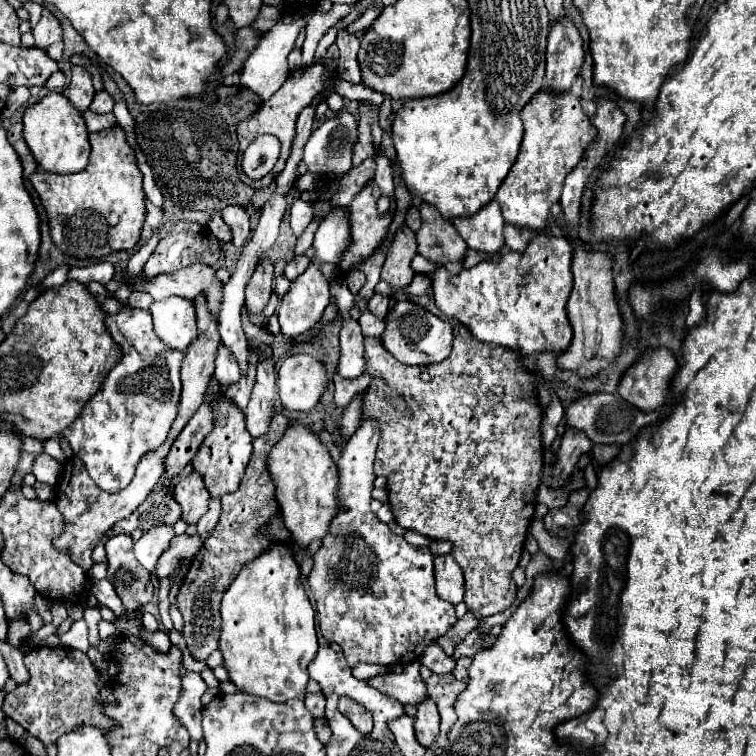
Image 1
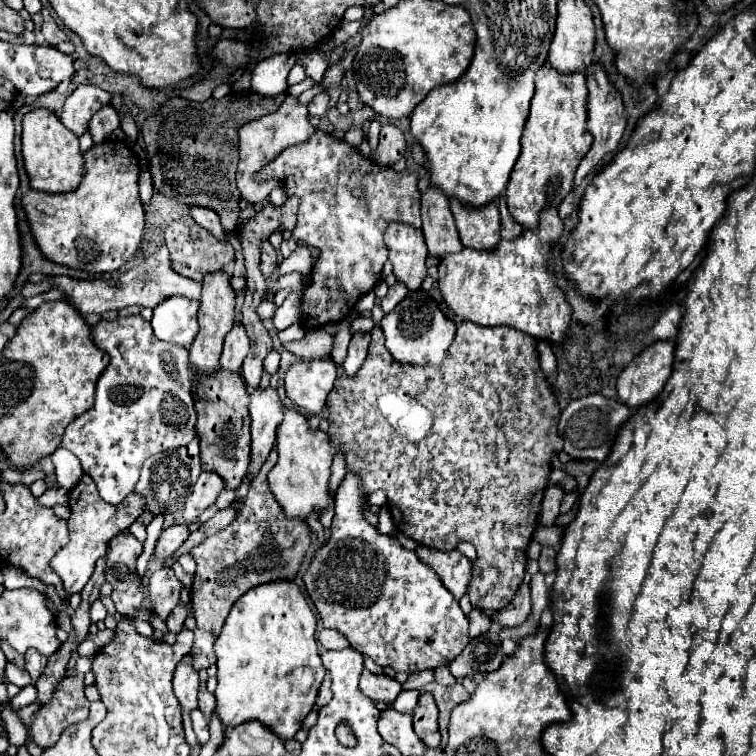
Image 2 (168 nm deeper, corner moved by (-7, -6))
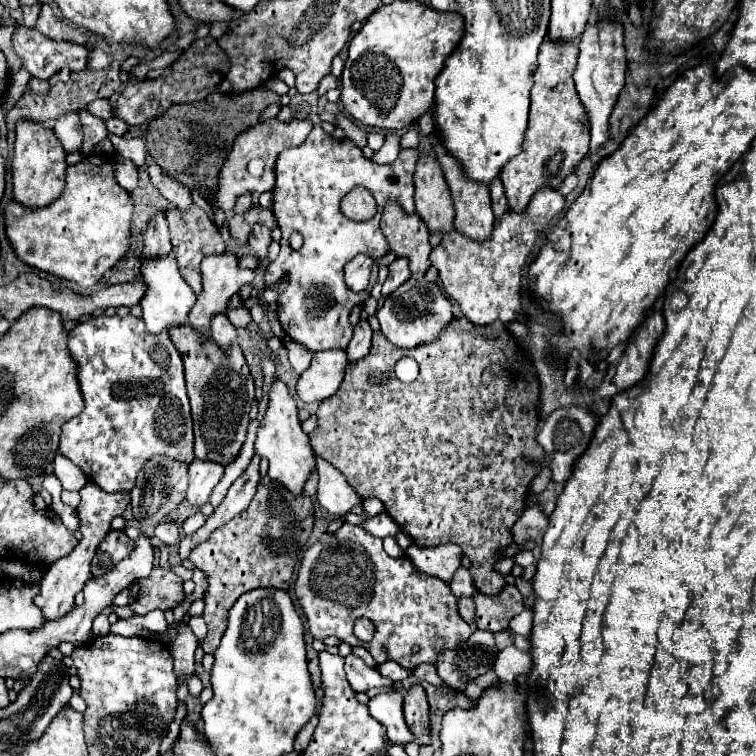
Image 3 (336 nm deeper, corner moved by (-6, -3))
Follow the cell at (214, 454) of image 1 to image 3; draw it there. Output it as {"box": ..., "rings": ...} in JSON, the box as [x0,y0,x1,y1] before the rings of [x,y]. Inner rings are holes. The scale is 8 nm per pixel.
{"box":[169,326,255,464],"rings":[[[191,326],[171,328],[169,338],[179,350],[185,366],[185,382],[195,430],[195,458],[227,464],[241,450],[249,426],[251,402],[255,398],[255,386],[245,356],[239,344],[231,344],[231,350],[223,352],[211,336],[203,340],[203,336],[199,336],[199,332]]]}

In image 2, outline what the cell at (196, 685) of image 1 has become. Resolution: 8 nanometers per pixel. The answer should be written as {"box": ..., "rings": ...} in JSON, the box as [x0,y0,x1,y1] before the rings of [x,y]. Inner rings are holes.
{"box":[174,657,198,713],"rings":[[[184,657],[174,673],[174,695],[180,701],[184,713],[192,713],[198,707],[198,673],[192,667],[192,657]]]}

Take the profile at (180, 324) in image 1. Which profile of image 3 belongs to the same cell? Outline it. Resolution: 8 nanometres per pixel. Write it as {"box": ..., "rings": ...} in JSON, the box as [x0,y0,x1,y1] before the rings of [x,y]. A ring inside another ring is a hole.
{"box":[139,252,197,334],"rings":[[[169,252],[167,256],[155,256],[155,258],[141,260],[139,274],[145,282],[145,294],[143,294],[143,300],[139,302],[139,306],[143,310],[143,322],[145,322],[147,330],[151,334],[159,334],[159,332],[165,332],[169,326],[187,324],[187,314],[189,314],[191,306],[195,304],[197,296],[191,292],[191,288],[181,278],[175,254]]]}

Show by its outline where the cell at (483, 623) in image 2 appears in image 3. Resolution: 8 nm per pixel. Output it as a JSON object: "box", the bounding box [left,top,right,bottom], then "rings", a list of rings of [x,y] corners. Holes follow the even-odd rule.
{"box":[457,596,475,628],"rings":[[[461,596],[459,602],[457,602],[457,610],[459,610],[459,614],[475,628],[475,604],[473,604],[473,598]]]}

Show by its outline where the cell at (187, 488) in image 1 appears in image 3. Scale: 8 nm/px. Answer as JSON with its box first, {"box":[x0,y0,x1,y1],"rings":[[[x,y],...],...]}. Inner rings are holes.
{"box":[187,460,225,506],"rings":[[[193,460],[189,464],[189,488],[187,500],[191,506],[201,506],[209,502],[211,490],[223,478],[225,466],[223,464],[207,464],[207,460]]]}

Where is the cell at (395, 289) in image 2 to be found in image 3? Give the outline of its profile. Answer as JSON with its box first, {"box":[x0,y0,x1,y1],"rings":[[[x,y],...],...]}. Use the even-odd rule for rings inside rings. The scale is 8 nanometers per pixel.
{"box":[383,258,411,296],"rings":[[[395,258],[391,264],[389,264],[389,276],[383,284],[383,296],[389,296],[395,288],[399,288],[405,280],[409,280],[411,272],[409,272],[409,264],[407,260],[403,258]]]}

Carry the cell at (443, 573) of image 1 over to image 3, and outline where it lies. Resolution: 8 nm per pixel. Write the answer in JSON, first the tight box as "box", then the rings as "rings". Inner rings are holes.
{"box":[405,544,463,582],"rings":[[[411,544],[405,550],[405,556],[415,564],[415,568],[419,572],[437,576],[443,582],[451,582],[453,572],[461,566],[463,552],[457,544],[437,544],[437,546],[429,546],[429,548]]]}

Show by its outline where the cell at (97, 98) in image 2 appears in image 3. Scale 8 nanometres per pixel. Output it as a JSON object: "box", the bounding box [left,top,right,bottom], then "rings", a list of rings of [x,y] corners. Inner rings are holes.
{"box":[53,112,83,152],"rings":[[[67,112],[67,114],[63,114],[63,116],[55,122],[53,132],[55,132],[57,140],[61,142],[61,146],[65,148],[65,152],[77,152],[77,150],[81,148],[83,132],[81,132],[81,124],[79,124],[77,112]]]}

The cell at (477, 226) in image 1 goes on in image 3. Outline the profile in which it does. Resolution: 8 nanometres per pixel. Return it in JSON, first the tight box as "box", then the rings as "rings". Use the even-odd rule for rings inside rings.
{"box":[431,140,493,240],"rings":[[[431,140],[433,150],[437,152],[437,160],[445,172],[445,180],[449,184],[451,190],[451,198],[455,204],[455,230],[473,238],[473,240],[487,240],[493,232],[493,210],[491,210],[491,198],[489,198],[489,188],[483,188],[483,184],[475,184],[473,180],[467,180],[463,176],[463,170],[459,168],[459,162],[453,156],[447,156],[447,152],[443,152],[443,148],[435,148],[435,140]]]}

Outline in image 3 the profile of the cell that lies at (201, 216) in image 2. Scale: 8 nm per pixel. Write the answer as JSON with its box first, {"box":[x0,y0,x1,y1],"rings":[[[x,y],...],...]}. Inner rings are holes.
{"box":[147,164,193,208],"rings":[[[151,164],[147,172],[149,172],[149,178],[151,178],[151,184],[161,192],[163,198],[167,198],[169,202],[173,202],[179,208],[187,208],[187,206],[193,204],[191,192],[183,184],[179,184],[175,178],[163,176],[163,170],[157,164]]]}

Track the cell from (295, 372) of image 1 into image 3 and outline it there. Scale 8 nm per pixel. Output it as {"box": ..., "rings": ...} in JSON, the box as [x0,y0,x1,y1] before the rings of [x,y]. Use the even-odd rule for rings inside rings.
{"box":[297,350,347,404],"rings":[[[323,350],[313,354],[311,366],[297,382],[297,396],[307,404],[323,402],[333,396],[343,382],[347,362],[345,350]]]}

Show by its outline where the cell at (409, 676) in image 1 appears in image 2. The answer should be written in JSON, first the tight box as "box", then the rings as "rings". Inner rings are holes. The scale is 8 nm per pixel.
{"box":[360,671,402,703],"rings":[[[362,671],[360,677],[360,691],[370,697],[372,701],[394,703],[394,699],[402,693],[402,683],[388,675],[374,675],[370,671]]]}

